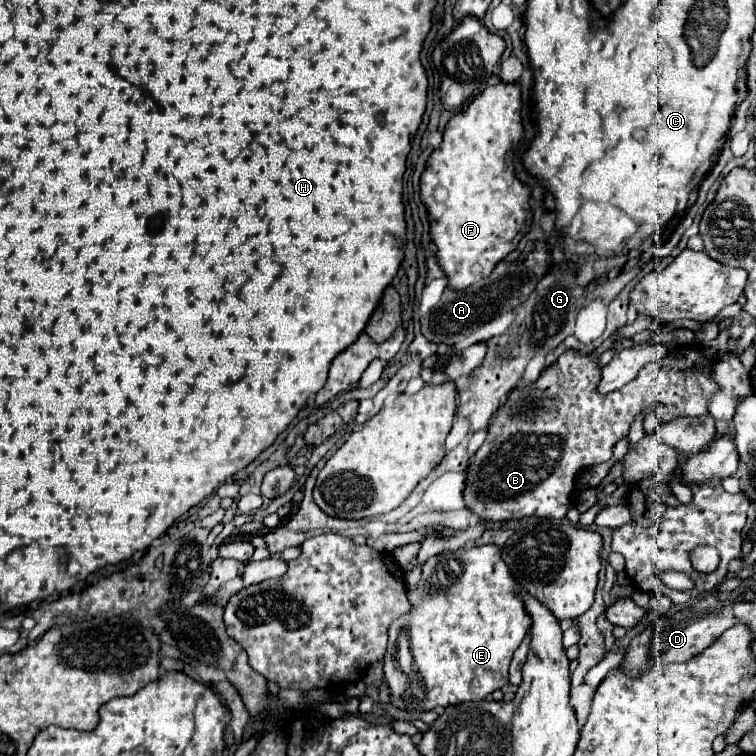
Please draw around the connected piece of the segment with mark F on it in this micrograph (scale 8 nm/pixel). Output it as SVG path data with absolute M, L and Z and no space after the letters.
M498 83L486 87L462 115L454 115L440 147L430 155L420 179L420 197L430 213L430 237L438 247L438 263L448 277L448 287L464 289L492 273L494 265L506 257L528 233L532 209L528 207L530 189L516 177L512 155L520 147L524 129L520 121L522 91L518 83Z

